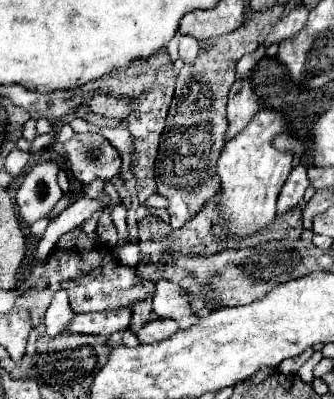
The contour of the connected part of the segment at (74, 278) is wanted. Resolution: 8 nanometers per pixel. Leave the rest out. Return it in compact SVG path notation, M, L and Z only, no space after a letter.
M102 209L98 213L94 213L88 221L80 223L76 229L64 233L58 239L56 247L46 257L46 267L44 267L46 273L36 281L34 287L24 291L16 299L16 307L30 309L32 321L36 327L38 327L40 319L44 317L54 293L60 289L68 291L70 305L76 313L92 313L92 311L110 311L110 309L120 309L120 307L132 307L134 303L144 301L154 291L152 283L148 283L148 281L144 281L144 289L134 289L138 283L134 267L122 265L118 261L118 257L110 251L110 247L100 241L98 233L96 233L100 213L102 213Z

